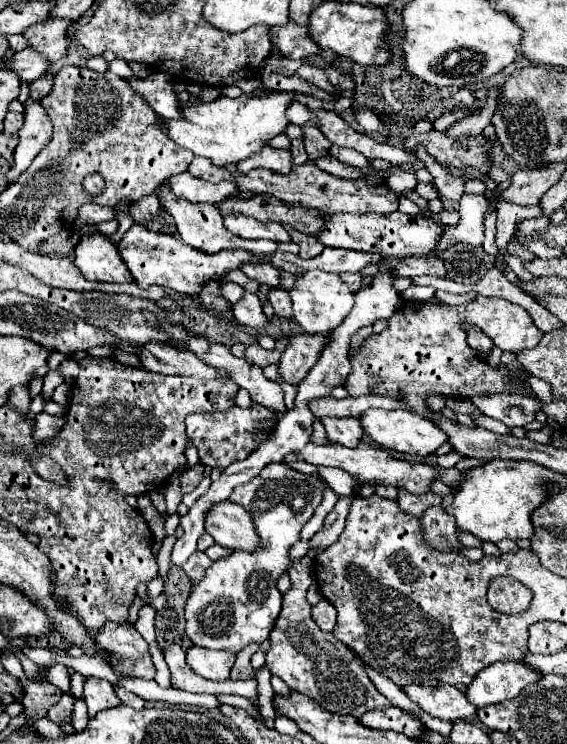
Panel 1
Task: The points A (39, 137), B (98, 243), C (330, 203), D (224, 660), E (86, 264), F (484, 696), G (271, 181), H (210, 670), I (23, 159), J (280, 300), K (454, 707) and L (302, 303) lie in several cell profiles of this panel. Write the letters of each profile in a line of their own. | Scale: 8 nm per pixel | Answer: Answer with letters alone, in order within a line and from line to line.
A I
B E
C G
D H
F
J
K
L

